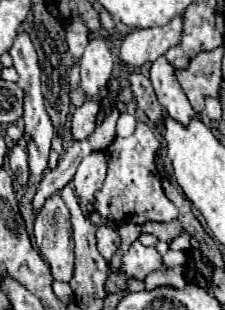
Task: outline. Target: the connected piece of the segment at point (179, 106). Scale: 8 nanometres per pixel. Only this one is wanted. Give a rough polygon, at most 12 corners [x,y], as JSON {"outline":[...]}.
{"outline":[[164,57],[152,63],[150,81],[168,117],[188,125],[192,109]]}

